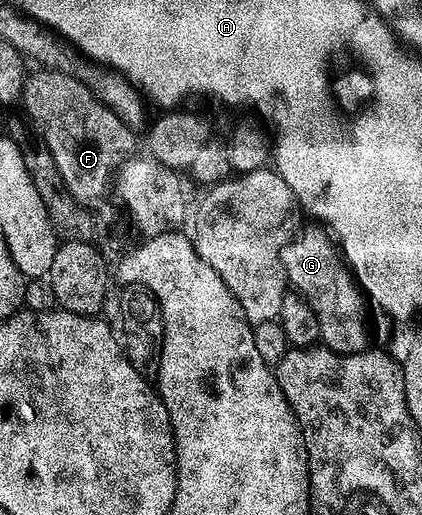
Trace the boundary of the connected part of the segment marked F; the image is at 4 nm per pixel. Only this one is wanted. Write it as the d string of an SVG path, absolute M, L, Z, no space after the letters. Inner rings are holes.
M62 70L33 71L27 77L20 106L30 117L29 125L38 129L41 145L52 152L56 172L60 172L70 195L77 202L91 204L112 190L122 168L135 157L136 134L78 78Z

